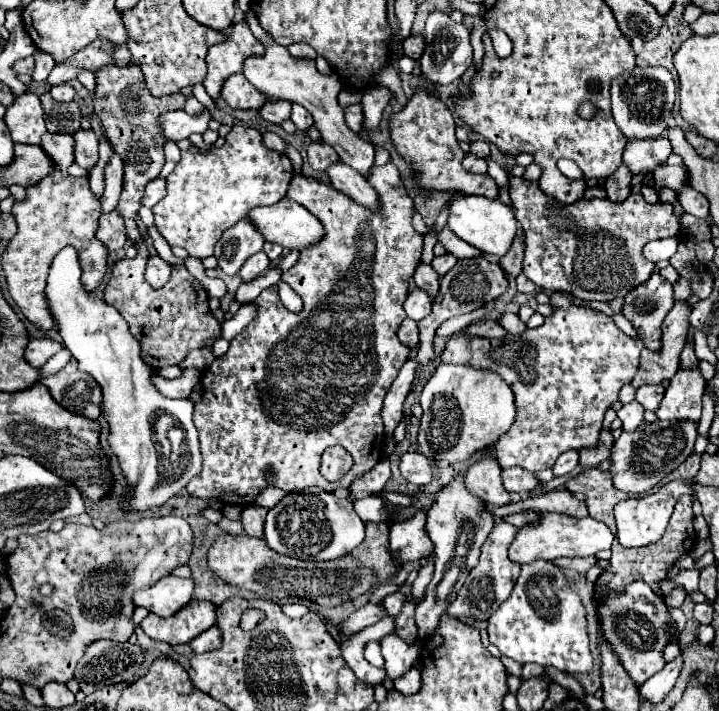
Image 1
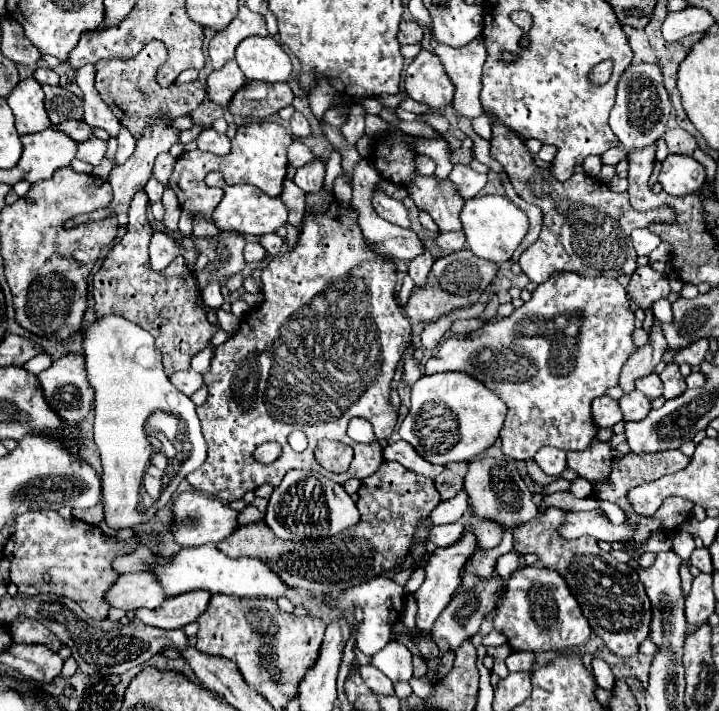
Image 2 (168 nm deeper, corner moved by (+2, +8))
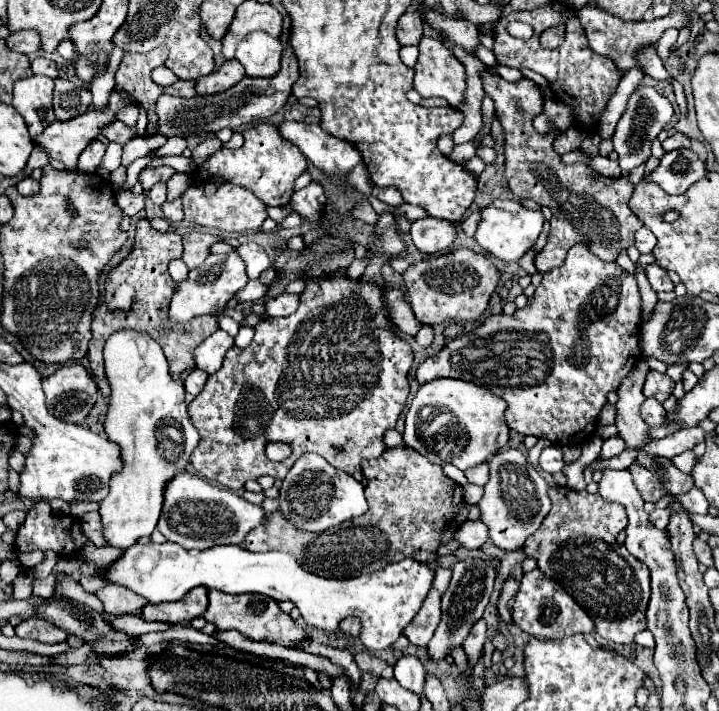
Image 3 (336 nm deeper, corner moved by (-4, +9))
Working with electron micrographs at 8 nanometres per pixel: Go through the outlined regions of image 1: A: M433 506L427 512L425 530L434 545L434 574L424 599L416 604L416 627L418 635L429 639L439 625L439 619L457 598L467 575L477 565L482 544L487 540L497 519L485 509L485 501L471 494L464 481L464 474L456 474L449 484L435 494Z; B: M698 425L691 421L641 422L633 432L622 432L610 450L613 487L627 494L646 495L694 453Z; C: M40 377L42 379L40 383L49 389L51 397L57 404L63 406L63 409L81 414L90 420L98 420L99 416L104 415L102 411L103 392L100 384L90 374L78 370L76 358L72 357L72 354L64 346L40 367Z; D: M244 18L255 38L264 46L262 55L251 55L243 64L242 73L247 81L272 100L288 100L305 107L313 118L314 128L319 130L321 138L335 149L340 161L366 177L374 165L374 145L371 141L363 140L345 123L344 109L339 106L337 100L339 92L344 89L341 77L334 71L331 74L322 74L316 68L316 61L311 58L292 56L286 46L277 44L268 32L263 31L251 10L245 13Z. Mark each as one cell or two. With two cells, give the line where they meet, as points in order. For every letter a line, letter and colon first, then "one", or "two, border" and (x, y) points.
A: one
B: one
C: two, border (71, 356), (70, 360), (63, 367), (42, 379)
D: one

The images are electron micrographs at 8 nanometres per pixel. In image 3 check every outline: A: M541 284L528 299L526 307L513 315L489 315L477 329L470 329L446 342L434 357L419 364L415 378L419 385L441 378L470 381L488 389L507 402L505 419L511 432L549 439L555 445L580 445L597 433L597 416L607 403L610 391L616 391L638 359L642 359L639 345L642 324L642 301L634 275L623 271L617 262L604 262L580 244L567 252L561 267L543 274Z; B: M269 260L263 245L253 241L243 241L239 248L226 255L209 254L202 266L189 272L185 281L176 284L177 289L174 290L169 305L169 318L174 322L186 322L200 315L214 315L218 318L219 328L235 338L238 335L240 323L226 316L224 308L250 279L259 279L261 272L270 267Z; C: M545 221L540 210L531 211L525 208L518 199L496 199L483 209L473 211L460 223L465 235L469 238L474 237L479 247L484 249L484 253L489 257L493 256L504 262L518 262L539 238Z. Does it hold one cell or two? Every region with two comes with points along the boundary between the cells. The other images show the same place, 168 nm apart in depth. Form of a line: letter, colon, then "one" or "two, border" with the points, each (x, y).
A: one
B: two, border (237, 250), (244, 262), (245, 272), (249, 279)
C: two, border (480, 210), (480, 218), (476, 225), (474, 236)

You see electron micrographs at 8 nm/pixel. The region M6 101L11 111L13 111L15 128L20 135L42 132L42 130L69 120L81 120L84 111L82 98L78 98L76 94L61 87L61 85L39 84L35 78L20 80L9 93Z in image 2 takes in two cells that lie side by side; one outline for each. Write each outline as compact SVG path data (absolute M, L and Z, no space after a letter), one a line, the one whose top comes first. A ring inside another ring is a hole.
M35 78L20 80L6 101L13 111L18 134L34 134L52 127L44 107L42 84L39 84Z
M42 85L44 91L44 107L52 126L69 120L81 120L84 103L73 92L61 85Z

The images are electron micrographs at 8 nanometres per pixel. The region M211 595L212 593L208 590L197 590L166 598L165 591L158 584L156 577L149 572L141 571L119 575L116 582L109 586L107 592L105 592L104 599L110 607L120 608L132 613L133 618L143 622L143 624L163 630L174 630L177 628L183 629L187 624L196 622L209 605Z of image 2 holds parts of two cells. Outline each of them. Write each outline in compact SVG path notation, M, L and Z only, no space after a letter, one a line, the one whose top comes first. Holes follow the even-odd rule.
M149 572L125 573L105 592L105 603L130 613L139 608L154 610L166 599L165 591Z
M208 590L185 592L166 598L154 610L139 608L132 612L132 616L143 624L163 630L183 629L187 624L196 622L197 618L205 612L211 595Z

